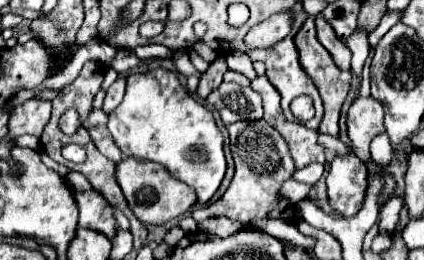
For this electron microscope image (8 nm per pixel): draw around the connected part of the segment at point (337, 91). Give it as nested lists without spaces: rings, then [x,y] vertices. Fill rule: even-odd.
[[[308,17],[306,23],[302,25],[302,29],[298,31],[296,35],[296,47],[298,47],[298,53],[300,53],[300,65],[302,69],[308,73],[308,77],[314,81],[314,85],[318,87],[320,91],[320,97],[324,101],[324,119],[320,123],[320,131],[322,133],[328,133],[332,137],[338,137],[338,119],[340,119],[340,109],[342,109],[342,103],[350,91],[350,79],[352,79],[352,73],[350,71],[340,71],[334,61],[330,59],[330,53],[320,45],[320,41],[316,39],[316,27],[314,27],[314,17]]]

